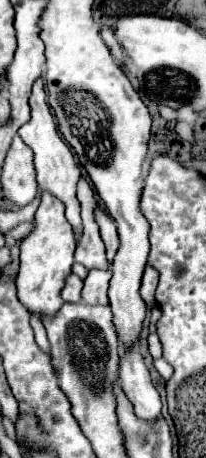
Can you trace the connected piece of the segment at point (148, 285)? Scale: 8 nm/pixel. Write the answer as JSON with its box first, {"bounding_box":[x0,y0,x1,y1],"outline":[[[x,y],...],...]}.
{"bounding_box":[141,266,157,308],"outline":[[[147,266],[143,274],[143,282],[141,282],[141,296],[149,304],[149,308],[155,306],[155,288],[157,288],[157,272],[155,268]]]}

